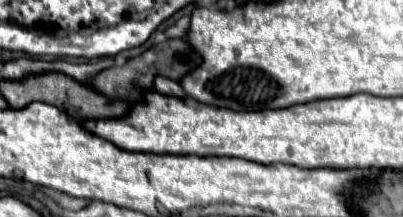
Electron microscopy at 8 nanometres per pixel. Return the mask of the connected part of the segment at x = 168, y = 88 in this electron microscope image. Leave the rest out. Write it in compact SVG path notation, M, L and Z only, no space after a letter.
M158 75L158 77L154 79L154 91L162 93L162 95L176 95L176 97L184 97L182 87L178 87L178 83L176 83L176 81L172 81L172 79L168 79L168 77L162 77L162 75Z

